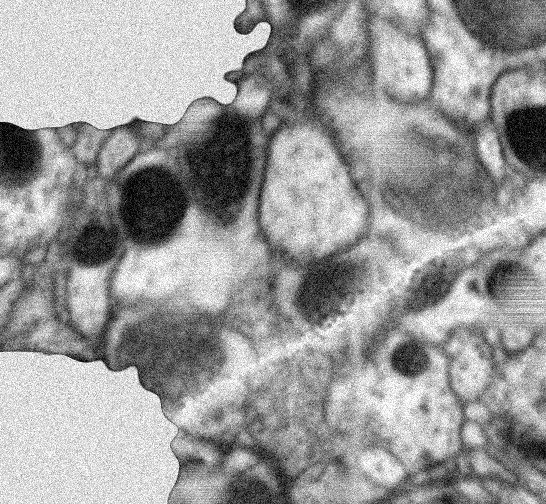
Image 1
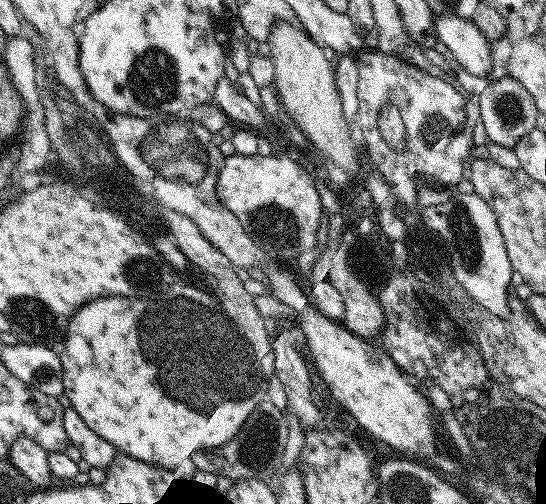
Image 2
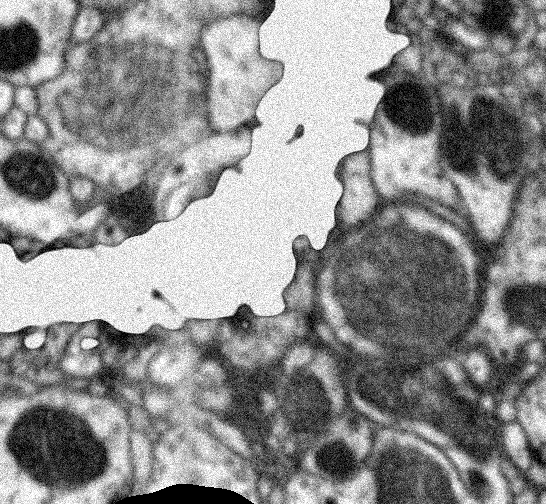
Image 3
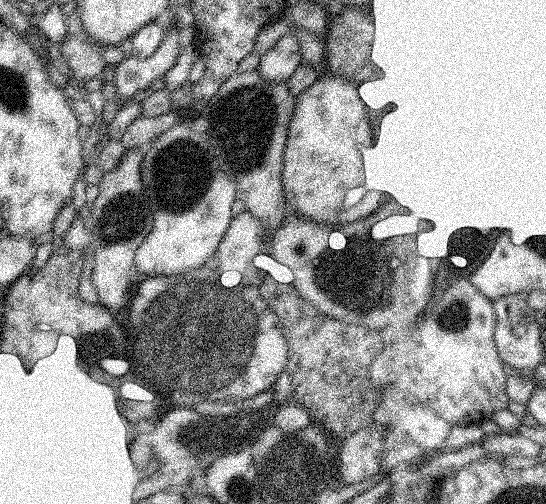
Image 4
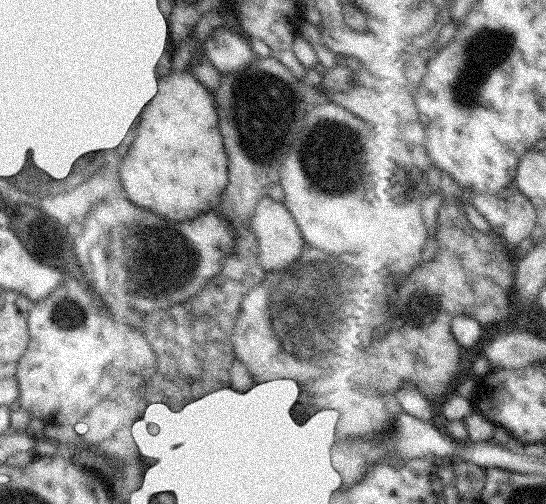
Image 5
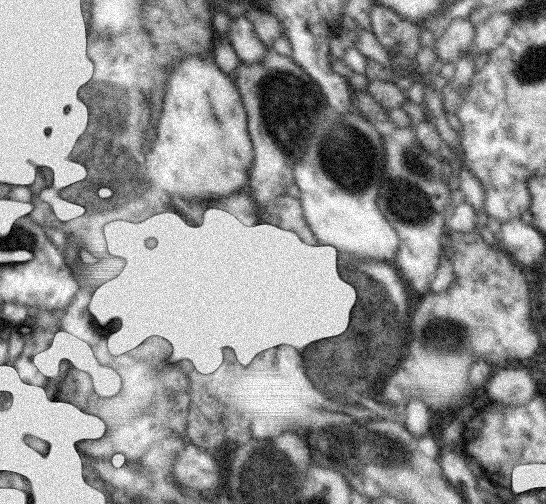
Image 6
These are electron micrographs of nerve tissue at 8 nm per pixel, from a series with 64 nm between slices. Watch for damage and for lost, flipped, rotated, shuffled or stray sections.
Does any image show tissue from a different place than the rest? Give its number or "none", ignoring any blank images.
2

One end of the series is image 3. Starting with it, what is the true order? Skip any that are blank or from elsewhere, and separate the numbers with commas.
3, 6, 4, 5, 1

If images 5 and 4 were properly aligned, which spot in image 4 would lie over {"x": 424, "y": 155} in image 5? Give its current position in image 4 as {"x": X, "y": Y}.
{"x": 87, "y": 198}

